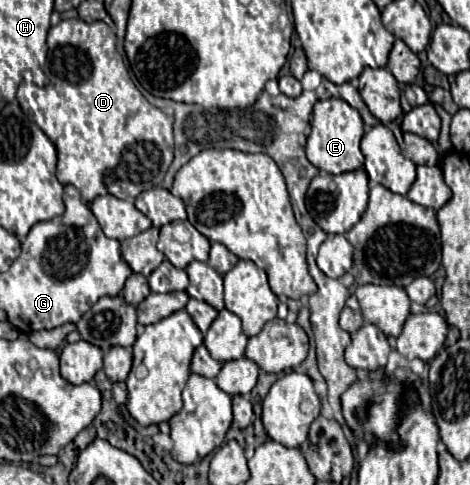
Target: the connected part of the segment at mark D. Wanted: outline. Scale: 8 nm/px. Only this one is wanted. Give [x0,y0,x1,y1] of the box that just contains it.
[16,18,174,204]

